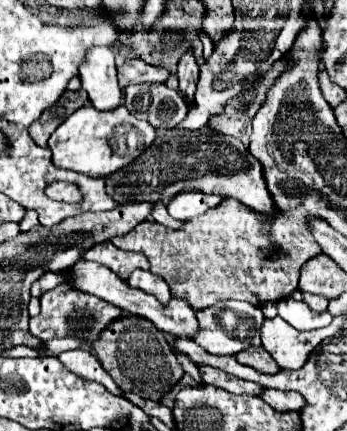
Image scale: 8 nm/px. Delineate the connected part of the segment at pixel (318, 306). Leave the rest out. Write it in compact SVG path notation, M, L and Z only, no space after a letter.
M304 293L304 303L306 303L312 311L316 311L316 313L326 311L326 307L328 307L328 301L324 301L324 297L312 297L310 293Z

